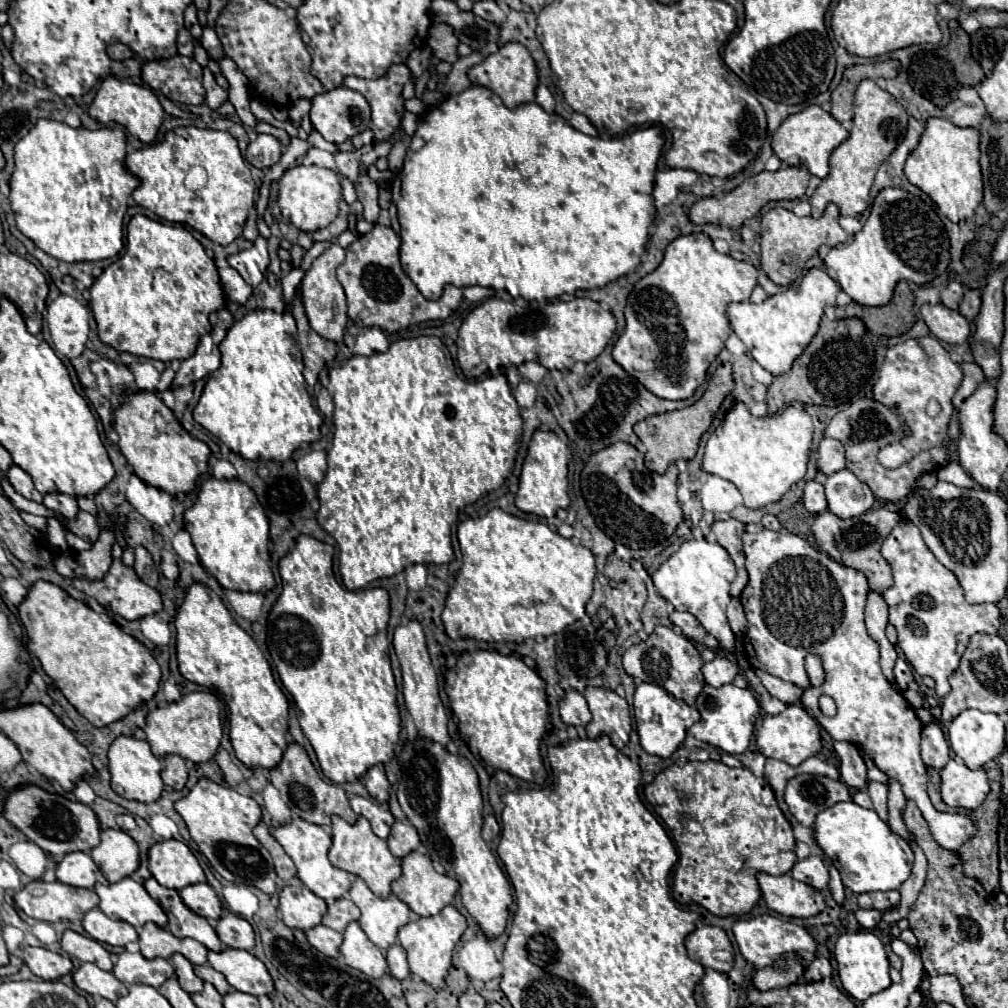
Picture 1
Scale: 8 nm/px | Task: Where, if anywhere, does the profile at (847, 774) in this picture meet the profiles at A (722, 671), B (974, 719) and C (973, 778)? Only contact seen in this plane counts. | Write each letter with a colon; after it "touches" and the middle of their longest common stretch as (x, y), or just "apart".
A: apart
B: apart
C: apart

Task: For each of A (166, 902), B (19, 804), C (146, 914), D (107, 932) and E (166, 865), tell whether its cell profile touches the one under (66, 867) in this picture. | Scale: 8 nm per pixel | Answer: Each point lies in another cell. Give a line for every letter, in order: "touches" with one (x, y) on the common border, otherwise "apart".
A: apart
B: touches (75, 850)
C: touches (100, 882)
D: apart
E: apart

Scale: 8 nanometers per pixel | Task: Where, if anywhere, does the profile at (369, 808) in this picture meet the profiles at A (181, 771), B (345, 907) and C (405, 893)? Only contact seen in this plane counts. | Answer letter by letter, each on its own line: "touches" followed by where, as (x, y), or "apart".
A: apart
B: apart
C: apart

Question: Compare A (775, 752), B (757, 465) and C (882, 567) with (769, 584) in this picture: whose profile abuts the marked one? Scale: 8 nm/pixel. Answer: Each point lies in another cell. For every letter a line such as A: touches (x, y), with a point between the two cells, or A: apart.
A: touches (811, 715)
B: apart
C: touches (846, 566)

